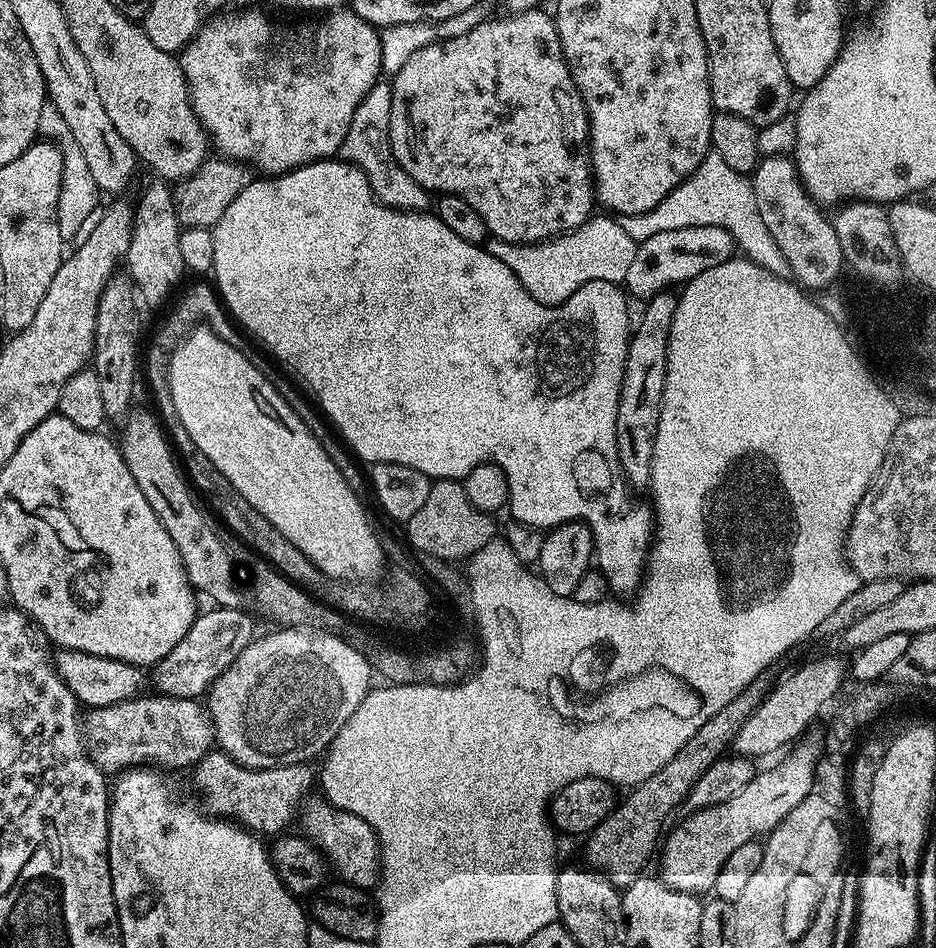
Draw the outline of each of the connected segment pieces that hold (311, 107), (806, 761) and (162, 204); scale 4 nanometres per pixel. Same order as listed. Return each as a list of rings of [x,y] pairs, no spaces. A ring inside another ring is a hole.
[[[333,10],[319,18],[312,18],[309,24],[300,24],[297,28],[287,28],[276,20],[271,20],[264,12],[236,12],[233,16],[220,14],[209,19],[204,27],[196,33],[194,39],[187,44],[179,53],[178,59],[182,70],[186,74],[188,93],[192,99],[192,108],[200,119],[200,124],[208,134],[213,149],[216,148],[221,157],[229,160],[238,160],[241,164],[251,166],[253,169],[261,168],[264,174],[279,174],[292,172],[303,164],[313,164],[321,158],[332,158],[339,153],[342,142],[346,138],[346,130],[354,118],[354,110],[363,102],[364,95],[372,88],[374,82],[379,81],[382,76],[380,67],[380,34],[364,20],[357,12],[351,10]],[[244,124],[248,124],[248,136],[252,140],[261,140],[264,144],[276,144],[279,140],[285,140],[293,144],[292,152],[244,152]]]
[[[797,743],[781,764],[776,764],[765,772],[764,769],[757,771],[750,786],[743,788],[739,794],[734,794],[734,798],[726,798],[726,802],[718,802],[718,806],[685,815],[685,820],[669,838],[667,835],[659,849],[660,881],[674,890],[689,892],[692,896],[711,893],[718,882],[718,870],[722,870],[726,858],[730,858],[730,854],[734,854],[738,846],[746,846],[757,838],[767,837],[769,832],[780,825],[782,818],[786,818],[786,814],[790,814],[790,810],[798,806],[798,802],[813,795],[818,759],[816,760],[815,746],[804,743]]]
[[[155,182],[140,196],[140,205],[134,208],[136,220],[132,224],[132,241],[128,247],[126,257],[127,275],[130,277],[137,293],[144,296],[152,304],[160,304],[172,292],[172,287],[180,280],[180,275],[185,275],[186,269],[182,262],[182,253],[178,250],[178,237],[182,231],[182,225],[176,218],[176,205],[174,192],[167,183]]]

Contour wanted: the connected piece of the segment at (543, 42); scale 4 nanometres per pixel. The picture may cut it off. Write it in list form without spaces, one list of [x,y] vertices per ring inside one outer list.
[[[531,8],[529,12],[516,14],[508,19],[512,20],[506,21],[505,24],[491,24],[491,22],[485,22],[474,26],[466,34],[458,34],[458,38],[440,40],[437,44],[426,46],[422,50],[418,50],[418,54],[414,54],[414,58],[410,58],[410,62],[406,62],[406,66],[402,66],[402,70],[398,70],[394,73],[390,80],[392,85],[392,105],[390,106],[390,122],[388,123],[388,141],[392,147],[394,158],[400,163],[402,170],[406,170],[406,174],[410,174],[410,178],[414,178],[414,182],[418,182],[429,194],[443,194],[446,196],[466,198],[466,202],[470,202],[470,206],[474,206],[474,210],[478,210],[482,222],[486,222],[489,233],[491,233],[495,239],[505,240],[511,244],[538,244],[545,240],[562,236],[565,232],[573,232],[575,228],[581,228],[593,215],[594,209],[592,209],[592,204],[594,208],[597,199],[592,178],[592,162],[588,151],[588,111],[582,102],[582,94],[578,90],[578,86],[570,74],[566,58],[562,54],[562,42],[558,38],[555,19],[553,19],[549,13],[547,16],[544,10],[540,8]]]

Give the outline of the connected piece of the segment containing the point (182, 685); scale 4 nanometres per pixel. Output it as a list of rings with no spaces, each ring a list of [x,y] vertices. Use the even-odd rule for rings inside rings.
[[[212,606],[209,609],[209,612],[201,611],[197,615],[196,621],[190,626],[190,630],[186,630],[186,638],[182,638],[182,642],[178,642],[178,646],[174,646],[174,650],[170,650],[170,654],[166,654],[166,658],[162,658],[151,669],[150,680],[151,683],[152,680],[156,683],[155,691],[157,693],[186,698],[187,700],[203,697],[212,687],[212,683],[234,663],[238,654],[242,654],[242,650],[246,650],[246,646],[254,638],[252,620],[247,616],[247,611],[244,608]]]

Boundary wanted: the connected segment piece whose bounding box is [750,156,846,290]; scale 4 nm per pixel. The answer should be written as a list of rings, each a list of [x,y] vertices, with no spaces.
[[[788,156],[763,157],[750,179],[766,228],[792,267],[791,279],[804,290],[831,289],[840,271],[846,268],[842,246],[832,220],[820,213],[821,205],[804,189],[795,163]]]

